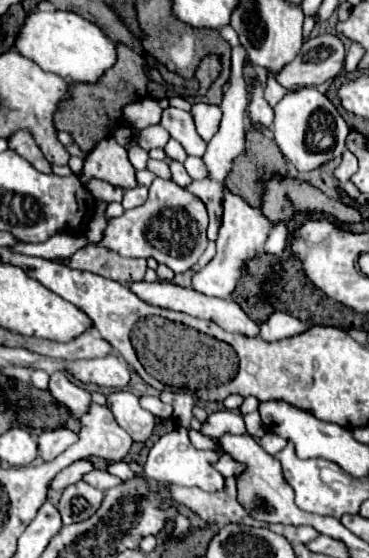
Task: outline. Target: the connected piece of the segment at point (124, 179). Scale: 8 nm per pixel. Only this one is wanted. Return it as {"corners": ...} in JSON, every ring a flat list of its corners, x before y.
{"corners":[[112,137,100,141,88,155,80,181,86,185,88,179,98,177,122,189,136,187,136,171,128,161,128,153]]}

